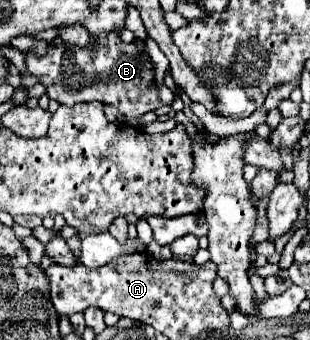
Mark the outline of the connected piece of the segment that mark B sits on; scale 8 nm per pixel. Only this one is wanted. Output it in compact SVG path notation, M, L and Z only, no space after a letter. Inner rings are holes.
M106 33L98 39L98 49L90 51L90 67L86 67L86 51L72 43L50 45L46 57L36 57L32 53L26 55L28 71L46 85L46 95L50 99L60 101L62 105L84 103L84 101L102 101L114 105L126 123L140 119L144 113L154 111L162 105L172 105L176 95L168 87L150 87L154 79L152 67L148 67L148 59L136 51L134 43L122 43L116 33Z

